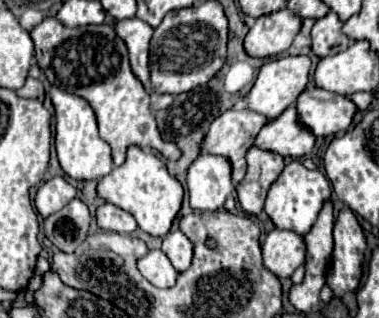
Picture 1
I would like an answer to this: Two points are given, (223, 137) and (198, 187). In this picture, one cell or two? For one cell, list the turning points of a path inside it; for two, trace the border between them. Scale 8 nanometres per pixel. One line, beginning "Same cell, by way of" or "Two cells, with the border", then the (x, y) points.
Two cells, with the border (201, 153), (226, 157), (231, 164), (232, 182), (236, 186)

